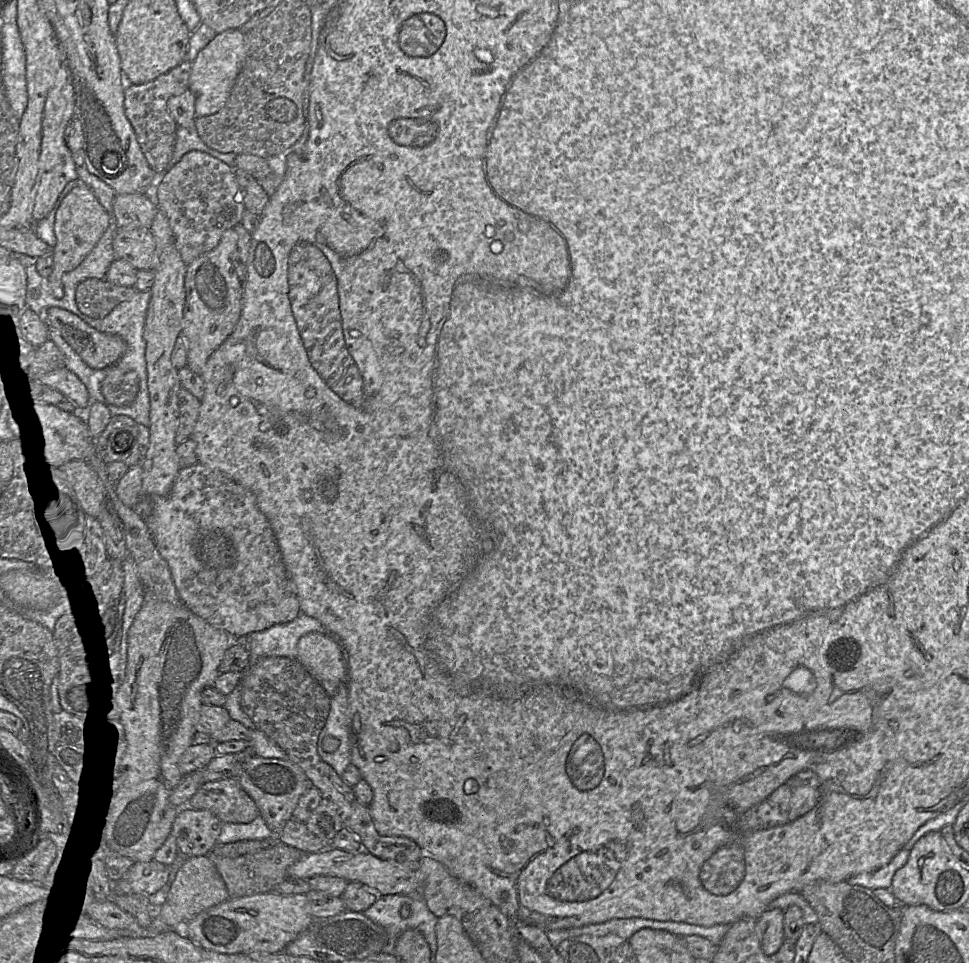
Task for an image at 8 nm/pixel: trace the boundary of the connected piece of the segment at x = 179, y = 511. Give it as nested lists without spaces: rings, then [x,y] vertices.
[[[199,462],[180,468],[167,496],[143,497],[134,509],[145,520],[160,556],[169,566],[180,602],[209,624],[241,637],[288,623],[301,613],[270,523],[259,510],[254,494],[227,474]]]

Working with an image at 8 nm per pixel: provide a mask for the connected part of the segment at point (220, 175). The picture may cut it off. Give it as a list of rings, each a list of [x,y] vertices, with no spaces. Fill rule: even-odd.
[[[192,150],[163,174],[158,174],[158,181],[152,191],[154,203],[165,213],[174,236],[175,247],[183,262],[191,264],[198,257],[213,250],[219,243],[224,231],[240,223],[245,207],[236,180],[235,169],[223,161],[198,150]]]

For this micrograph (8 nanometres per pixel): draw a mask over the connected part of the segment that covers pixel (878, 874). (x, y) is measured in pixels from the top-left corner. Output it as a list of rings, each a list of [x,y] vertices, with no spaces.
[[[902,848],[888,864],[872,872],[851,876],[846,881],[852,885],[870,888],[872,891],[877,888],[889,889],[895,872],[906,864],[909,854],[910,850]]]

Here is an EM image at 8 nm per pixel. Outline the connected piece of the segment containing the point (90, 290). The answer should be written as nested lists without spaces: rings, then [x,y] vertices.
[[[89,278],[78,284],[75,299],[83,314],[101,319],[119,303],[133,298],[137,292],[135,286],[117,285],[106,278]]]

